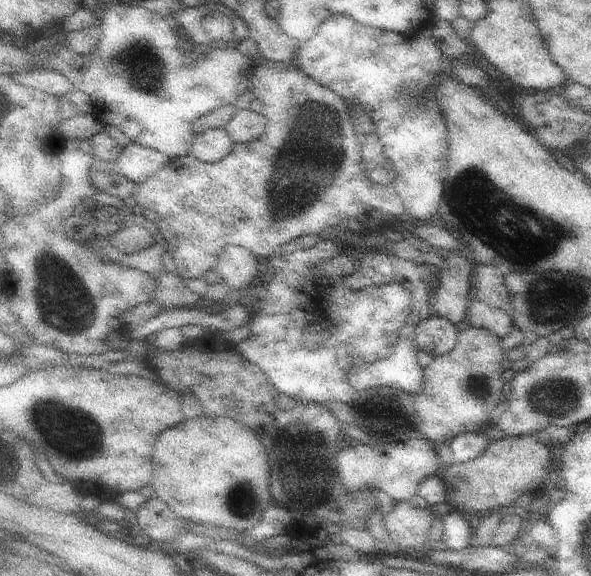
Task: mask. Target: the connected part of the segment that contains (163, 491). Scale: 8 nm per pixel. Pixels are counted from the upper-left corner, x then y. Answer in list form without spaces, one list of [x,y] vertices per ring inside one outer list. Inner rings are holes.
[[[200,415],[166,429],[154,449],[154,477],[152,487],[158,498],[178,517],[194,524],[205,524],[236,531],[251,531],[260,524],[270,497],[270,467],[260,439],[244,423],[226,417]]]

